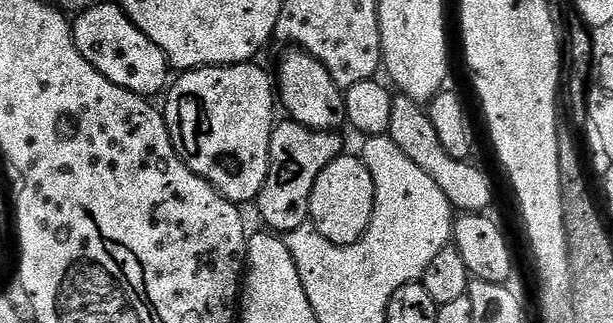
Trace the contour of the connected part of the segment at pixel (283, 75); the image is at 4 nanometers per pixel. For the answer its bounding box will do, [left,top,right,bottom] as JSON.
[277,50,347,132]

